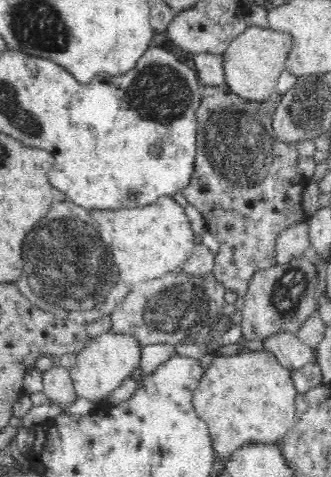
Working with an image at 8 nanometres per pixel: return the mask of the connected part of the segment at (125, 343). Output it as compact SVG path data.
M110 330L93 338L83 351L76 354L74 368L70 371L78 397L100 402L121 385L128 384L132 372L139 370L143 346L135 332Z

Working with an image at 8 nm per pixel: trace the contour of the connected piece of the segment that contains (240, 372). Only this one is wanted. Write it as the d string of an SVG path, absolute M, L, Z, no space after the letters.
M241 350L232 356L214 357L208 369L202 373L191 402L196 415L209 428L212 445L225 461L233 451L245 443L277 444L290 430L296 411L296 391L291 372L266 350Z

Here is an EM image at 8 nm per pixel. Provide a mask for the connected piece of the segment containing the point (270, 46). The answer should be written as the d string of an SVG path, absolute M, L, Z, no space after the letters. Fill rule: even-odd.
M247 26L223 52L225 82L231 91L248 100L264 100L276 92L276 84L287 61L288 50L293 43L292 34L260 26Z

